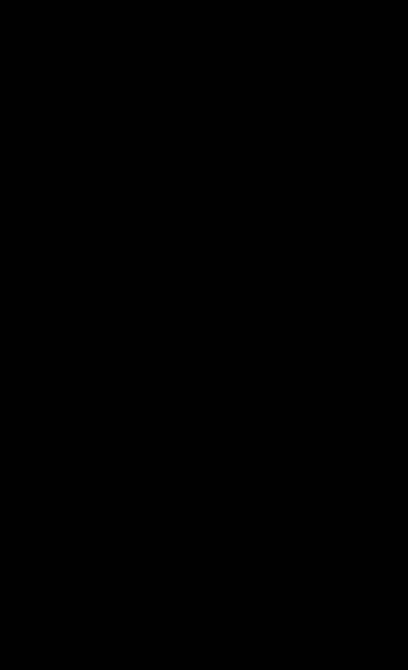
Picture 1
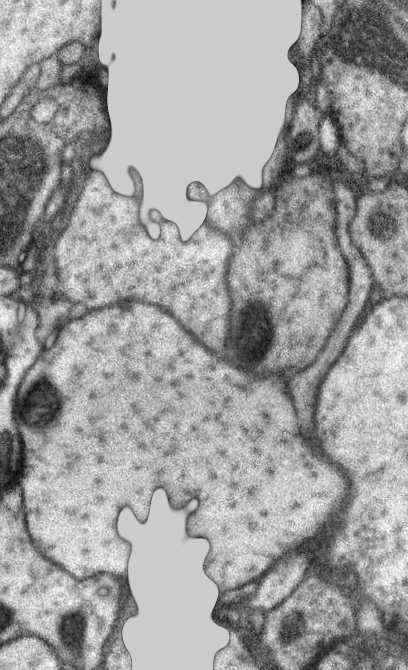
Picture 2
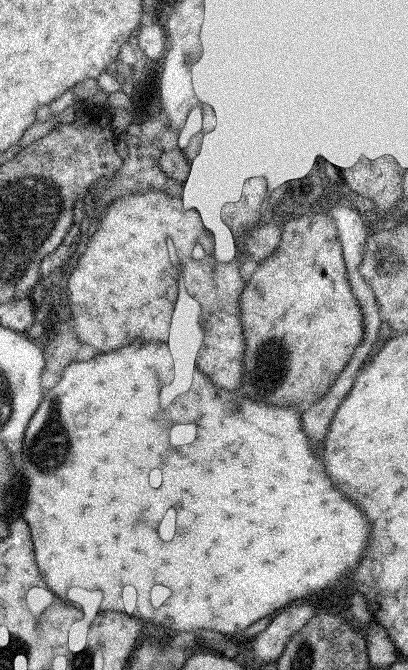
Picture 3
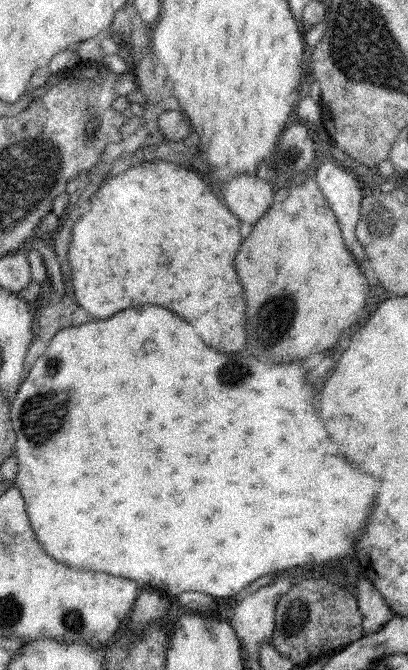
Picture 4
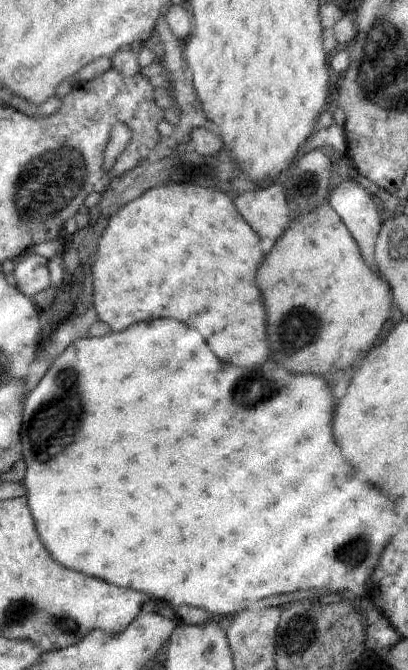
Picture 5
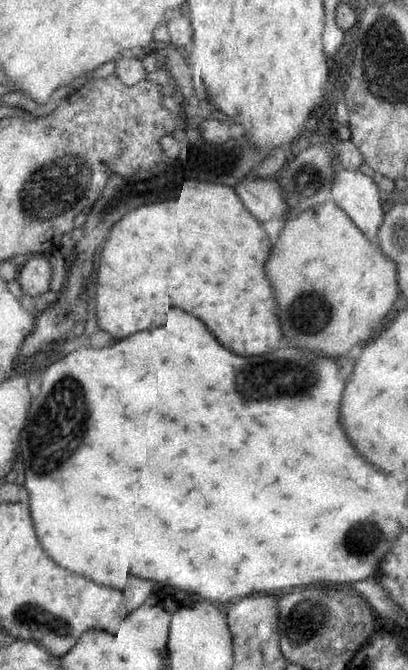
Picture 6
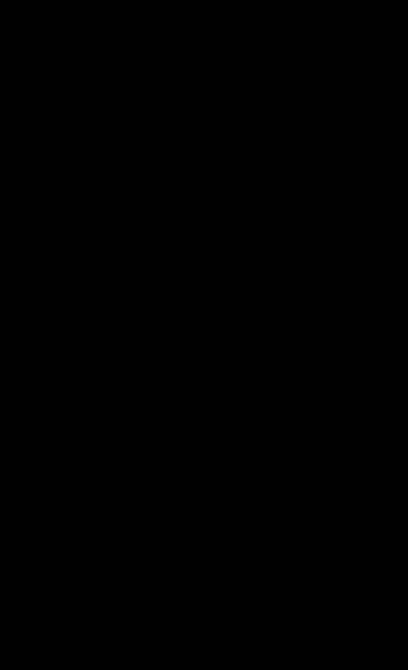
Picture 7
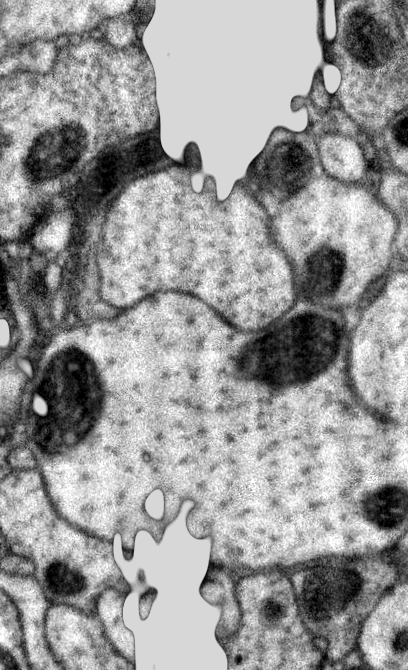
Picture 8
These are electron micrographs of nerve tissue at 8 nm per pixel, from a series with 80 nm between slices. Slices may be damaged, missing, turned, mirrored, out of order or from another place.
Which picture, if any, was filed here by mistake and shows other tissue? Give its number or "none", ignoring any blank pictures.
none

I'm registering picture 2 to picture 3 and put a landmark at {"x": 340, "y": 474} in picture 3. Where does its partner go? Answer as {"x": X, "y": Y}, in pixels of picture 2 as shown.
{"x": 333, "y": 435}

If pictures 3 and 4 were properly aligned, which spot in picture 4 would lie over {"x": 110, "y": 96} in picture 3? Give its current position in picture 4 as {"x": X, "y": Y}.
{"x": 102, "y": 60}

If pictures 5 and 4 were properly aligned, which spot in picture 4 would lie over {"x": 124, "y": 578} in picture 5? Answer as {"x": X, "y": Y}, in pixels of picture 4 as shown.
{"x": 122, "y": 565}

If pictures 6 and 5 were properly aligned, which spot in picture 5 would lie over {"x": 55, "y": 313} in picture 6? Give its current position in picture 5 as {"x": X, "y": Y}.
{"x": 57, "y": 304}

